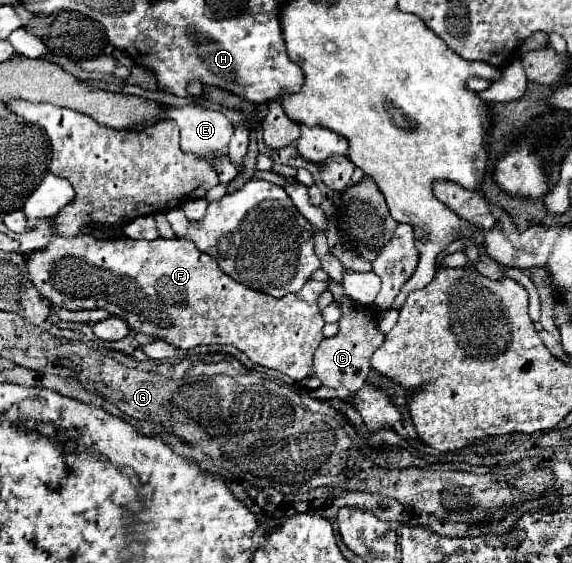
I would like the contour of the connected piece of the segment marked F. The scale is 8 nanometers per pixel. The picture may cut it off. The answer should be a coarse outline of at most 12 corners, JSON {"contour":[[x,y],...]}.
{"contour":[[55,236],[53,306],[313,374],[327,282],[283,298],[185,238]]}

